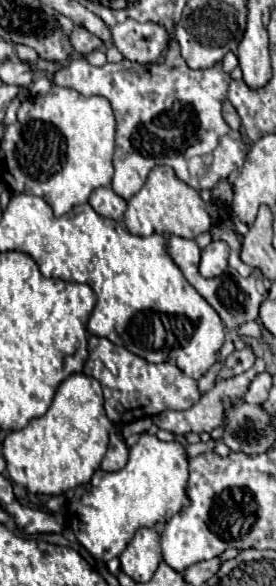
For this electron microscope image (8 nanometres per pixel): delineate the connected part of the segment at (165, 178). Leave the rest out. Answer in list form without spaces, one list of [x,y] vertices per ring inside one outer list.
[[[155,166],[149,172],[147,182],[143,188],[127,202],[127,210],[123,222],[131,234],[149,236],[149,234],[175,234],[183,238],[197,238],[201,232],[211,228],[211,218],[205,210],[205,202],[201,200],[199,192],[187,186],[183,180],[169,166]]]

